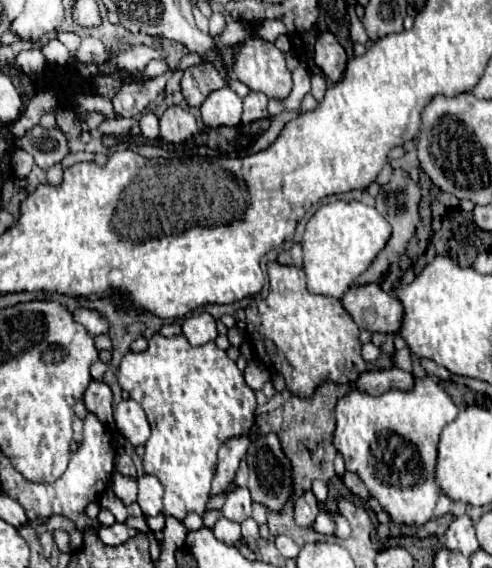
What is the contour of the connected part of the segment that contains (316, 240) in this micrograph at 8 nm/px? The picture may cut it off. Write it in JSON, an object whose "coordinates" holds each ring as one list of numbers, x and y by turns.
{"coordinates":[[334,201,322,205,308,221,302,251,308,291,340,299,364,269,376,259,390,239,390,223,374,209,360,201]]}

